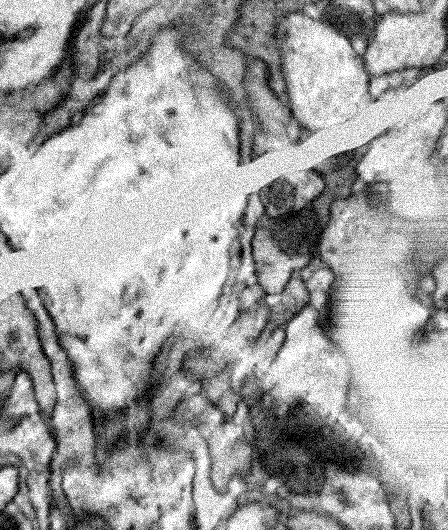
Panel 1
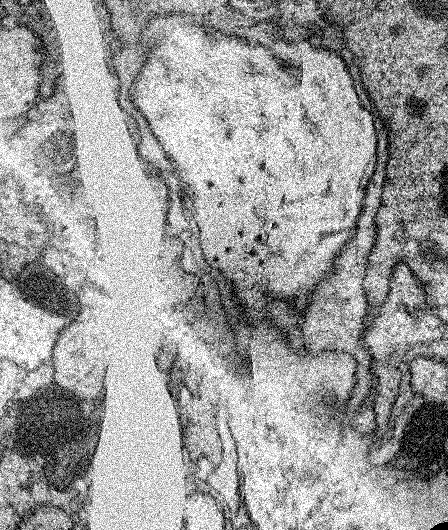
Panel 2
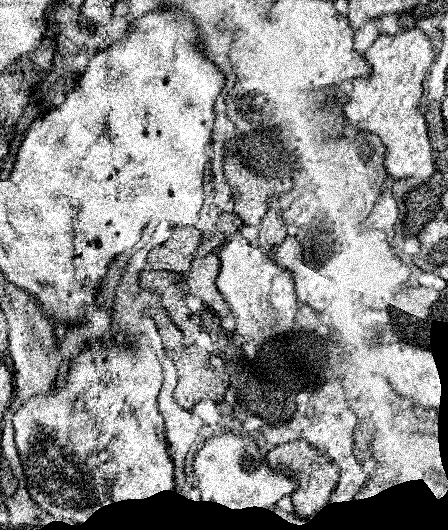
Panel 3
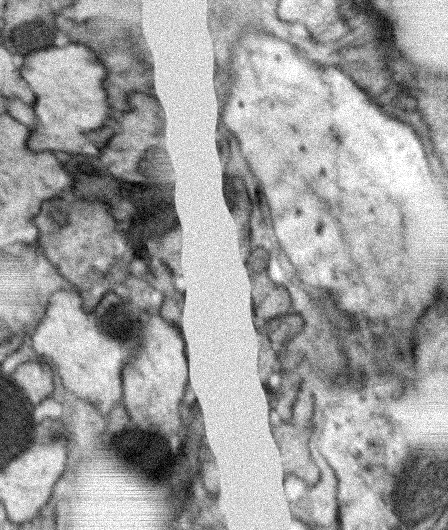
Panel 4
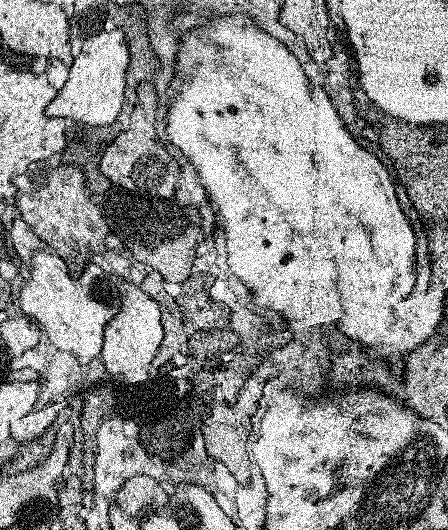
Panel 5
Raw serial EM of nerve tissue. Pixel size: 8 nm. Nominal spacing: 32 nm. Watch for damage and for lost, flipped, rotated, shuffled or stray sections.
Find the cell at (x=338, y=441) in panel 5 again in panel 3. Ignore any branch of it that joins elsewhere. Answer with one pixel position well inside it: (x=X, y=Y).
(x=94, y=445)

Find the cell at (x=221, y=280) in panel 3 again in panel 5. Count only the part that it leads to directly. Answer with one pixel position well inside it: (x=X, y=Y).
(x=130, y=343)

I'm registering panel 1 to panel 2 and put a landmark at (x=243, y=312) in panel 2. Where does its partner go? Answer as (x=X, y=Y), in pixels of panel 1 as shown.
(x=141, y=383)

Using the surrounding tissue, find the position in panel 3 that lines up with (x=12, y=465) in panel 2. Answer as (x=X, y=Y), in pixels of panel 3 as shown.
(x=329, y=400)

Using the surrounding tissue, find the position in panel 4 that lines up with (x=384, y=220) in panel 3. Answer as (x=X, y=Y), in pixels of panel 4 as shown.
(x=48, y=284)

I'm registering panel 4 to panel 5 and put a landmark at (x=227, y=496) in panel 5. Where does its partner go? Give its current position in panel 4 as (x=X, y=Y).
(x=301, y=501)

